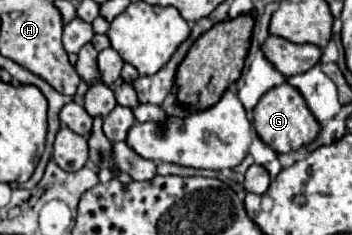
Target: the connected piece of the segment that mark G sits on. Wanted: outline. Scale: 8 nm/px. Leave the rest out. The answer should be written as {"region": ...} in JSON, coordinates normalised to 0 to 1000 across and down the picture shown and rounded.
{"region":[[[804,353],[804,362],[787,362],[776,379],[764,379],[741,421],[736,438],[724,447],[724,472],[719,472],[719,532],[736,566],[736,583],[770,626],[781,634],[787,651],[821,651],[821,643],[838,643],[861,617],[878,617],[912,532],[901,523],[901,506],[889,498],[889,481],[878,472],[861,404],[821,353]]]}

